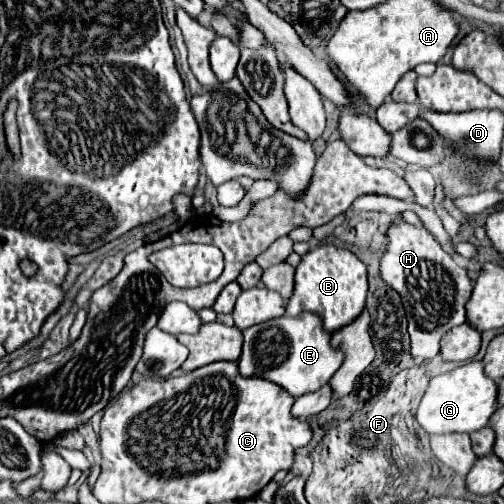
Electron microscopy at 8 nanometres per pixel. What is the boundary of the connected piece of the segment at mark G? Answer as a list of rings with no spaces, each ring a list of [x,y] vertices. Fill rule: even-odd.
[[[469,362],[447,374],[435,376],[429,382],[425,396],[421,398],[421,404],[417,406],[415,420],[429,436],[451,434],[451,432],[473,432],[487,426],[495,410],[495,402],[493,402],[495,398],[497,398],[497,384],[485,376],[483,364]]]

